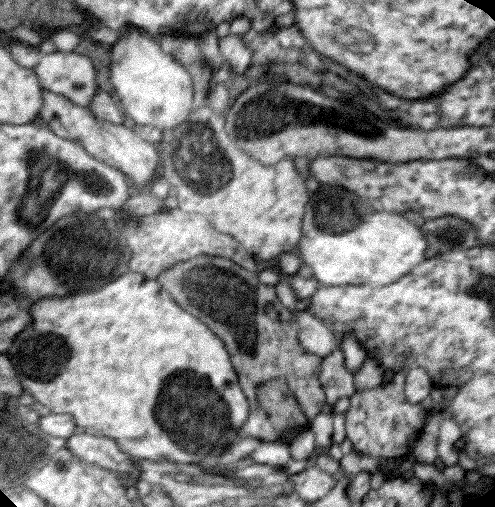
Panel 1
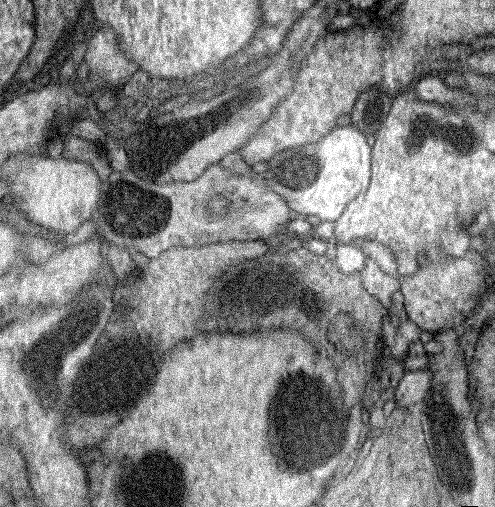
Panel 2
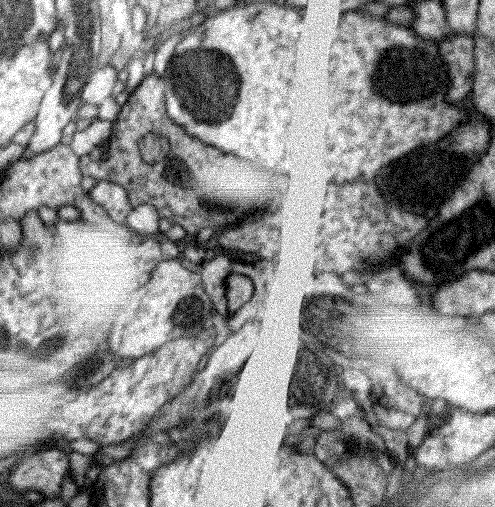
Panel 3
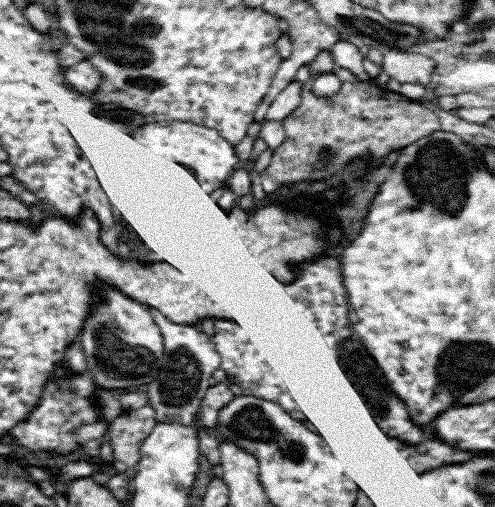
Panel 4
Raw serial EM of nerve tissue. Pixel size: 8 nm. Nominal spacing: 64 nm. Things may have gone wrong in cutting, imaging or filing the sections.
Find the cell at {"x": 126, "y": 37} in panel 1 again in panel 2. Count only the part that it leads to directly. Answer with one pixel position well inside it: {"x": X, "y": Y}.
{"x": 64, "y": 194}

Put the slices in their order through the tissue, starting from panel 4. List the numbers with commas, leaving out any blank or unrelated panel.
4, 3, 2, 1

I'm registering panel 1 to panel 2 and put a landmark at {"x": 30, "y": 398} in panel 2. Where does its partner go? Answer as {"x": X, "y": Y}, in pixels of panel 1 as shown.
{"x": 22, "y": 190}

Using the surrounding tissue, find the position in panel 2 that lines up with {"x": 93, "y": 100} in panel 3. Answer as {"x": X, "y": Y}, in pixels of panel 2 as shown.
{"x": 414, "y": 376}

